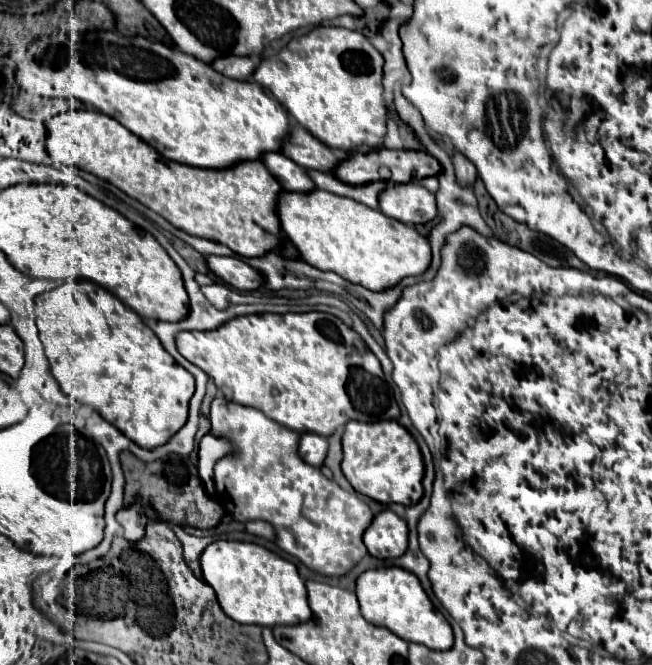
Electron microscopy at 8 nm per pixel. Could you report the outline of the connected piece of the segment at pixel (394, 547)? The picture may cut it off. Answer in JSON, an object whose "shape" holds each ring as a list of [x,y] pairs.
{"shape":[[[382,511],[364,533],[364,545],[378,559],[396,559],[408,547],[408,527],[394,511]]]}

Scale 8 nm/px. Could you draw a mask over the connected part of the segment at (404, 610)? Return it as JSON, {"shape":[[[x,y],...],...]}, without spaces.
{"shape":[[[396,565],[392,567],[378,567],[364,571],[356,581],[356,597],[360,601],[362,615],[380,627],[390,629],[404,641],[422,643],[430,649],[450,649],[452,639],[452,627],[446,621],[446,617],[432,605],[426,591],[420,585],[420,579]]]}

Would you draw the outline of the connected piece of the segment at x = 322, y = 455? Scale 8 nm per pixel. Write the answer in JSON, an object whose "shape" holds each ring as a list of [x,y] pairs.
{"shape":[[[302,433],[300,435],[300,455],[306,459],[306,463],[314,467],[322,467],[328,453],[328,441],[314,433]]]}

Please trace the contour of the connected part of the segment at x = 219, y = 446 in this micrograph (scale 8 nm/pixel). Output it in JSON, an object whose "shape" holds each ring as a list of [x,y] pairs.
{"shape":[[[206,433],[200,441],[200,449],[198,449],[198,473],[200,473],[200,479],[206,487],[206,493],[214,499],[219,500],[220,495],[218,495],[214,484],[214,463],[218,459],[222,459],[224,455],[230,455],[234,451],[231,443],[225,439],[220,439],[212,433]]]}

